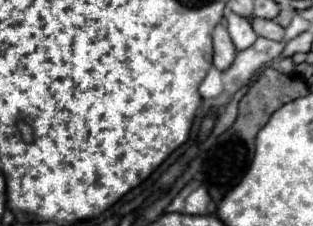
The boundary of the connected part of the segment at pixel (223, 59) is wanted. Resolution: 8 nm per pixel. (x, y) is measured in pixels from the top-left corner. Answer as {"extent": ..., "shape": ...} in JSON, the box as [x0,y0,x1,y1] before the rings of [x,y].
{"extent":[212,19,236,71],"shape":[[[224,19],[216,25],[212,37],[214,37],[214,67],[218,71],[226,71],[236,57],[236,47],[232,45]]]}

